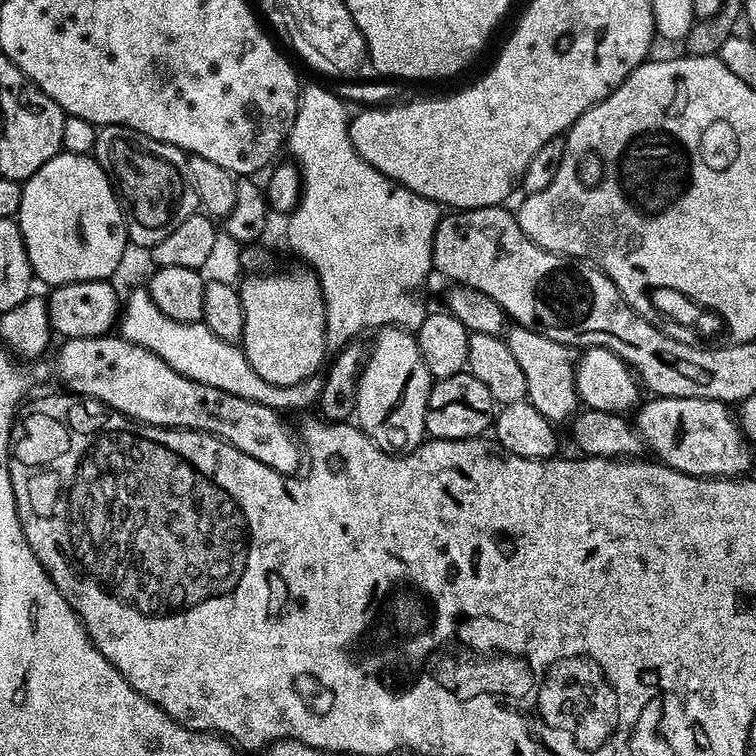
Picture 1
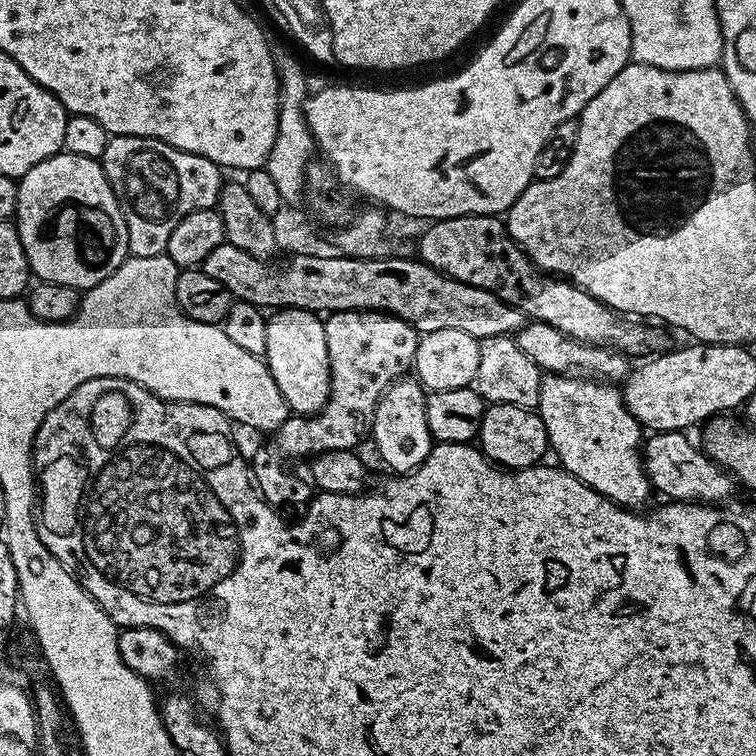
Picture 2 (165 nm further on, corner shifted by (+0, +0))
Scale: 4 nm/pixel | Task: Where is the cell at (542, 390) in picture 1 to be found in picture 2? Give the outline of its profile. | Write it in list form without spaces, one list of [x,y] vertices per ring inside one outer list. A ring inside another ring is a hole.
[[[548,374],[544,376],[542,390],[538,394],[538,411],[546,426],[551,455],[560,459],[557,460],[559,467],[565,472],[569,472],[606,499],[629,510],[639,509],[639,504],[646,503],[648,495],[653,495],[654,489],[649,484],[642,459],[642,426],[624,405],[619,387],[596,378],[585,378],[580,374]]]

